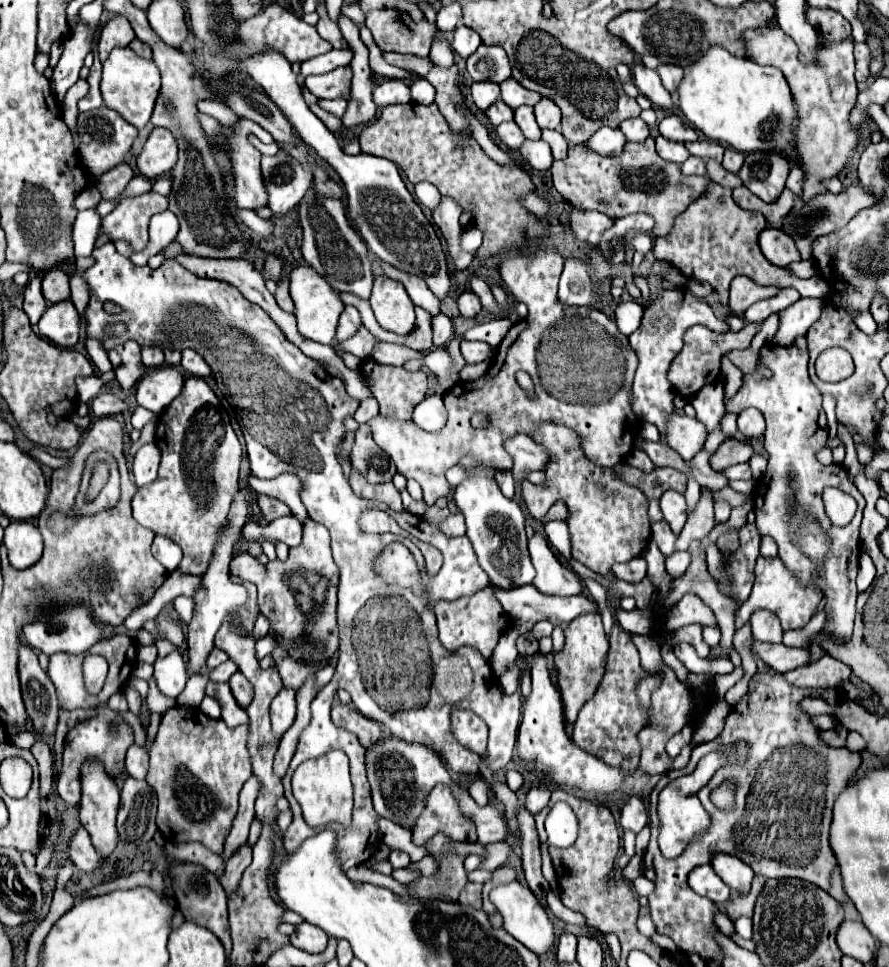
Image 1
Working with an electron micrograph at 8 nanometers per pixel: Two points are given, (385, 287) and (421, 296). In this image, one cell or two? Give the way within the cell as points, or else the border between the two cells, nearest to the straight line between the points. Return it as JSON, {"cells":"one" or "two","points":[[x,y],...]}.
{"cells":"two","points":[[381,273],[389,276],[392,280],[402,282],[408,296],[410,296],[415,305]]}

